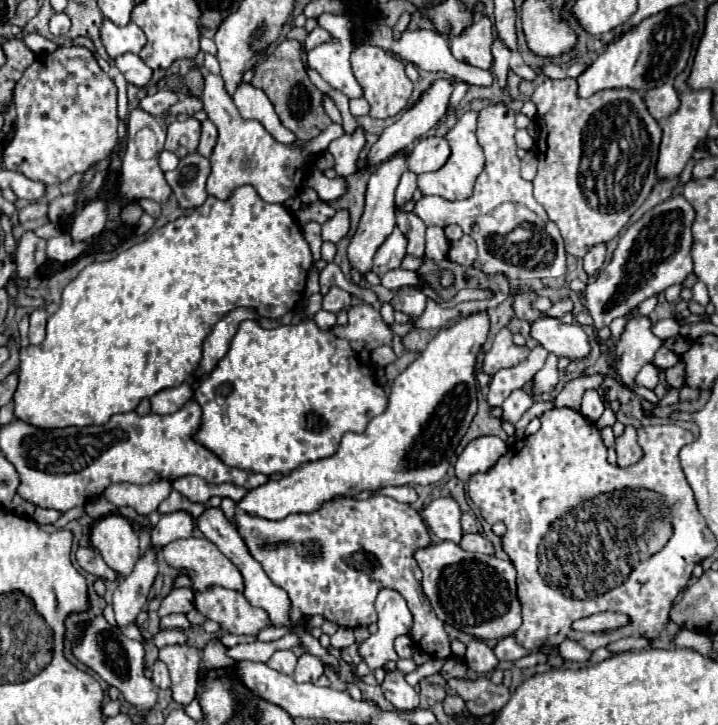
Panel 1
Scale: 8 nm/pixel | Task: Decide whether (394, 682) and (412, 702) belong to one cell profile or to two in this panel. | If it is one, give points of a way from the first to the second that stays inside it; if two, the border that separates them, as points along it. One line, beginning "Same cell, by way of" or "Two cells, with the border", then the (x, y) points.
Same cell, by way of (404, 689)

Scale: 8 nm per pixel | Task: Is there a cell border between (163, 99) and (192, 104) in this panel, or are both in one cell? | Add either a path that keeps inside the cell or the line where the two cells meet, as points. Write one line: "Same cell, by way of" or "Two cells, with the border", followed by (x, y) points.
Two cells, with the border (163, 116), (163, 113), (166, 112), (166, 110), (169, 110), (172, 106), (174, 106), (174, 104), (177, 104), (179, 102), (179, 97)

